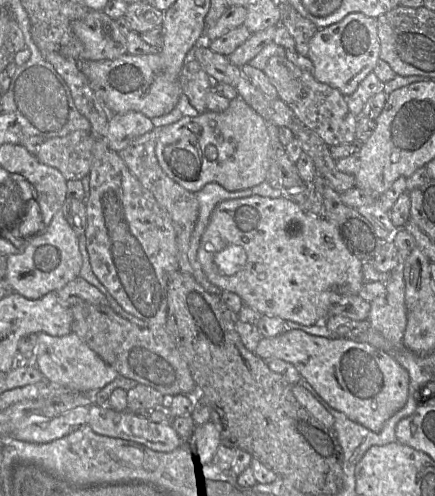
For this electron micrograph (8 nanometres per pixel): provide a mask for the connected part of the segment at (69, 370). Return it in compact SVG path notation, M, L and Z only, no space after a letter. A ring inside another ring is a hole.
M72 332L60 337L38 333L33 362L40 369L46 381L88 394L94 394L120 375L84 340Z

